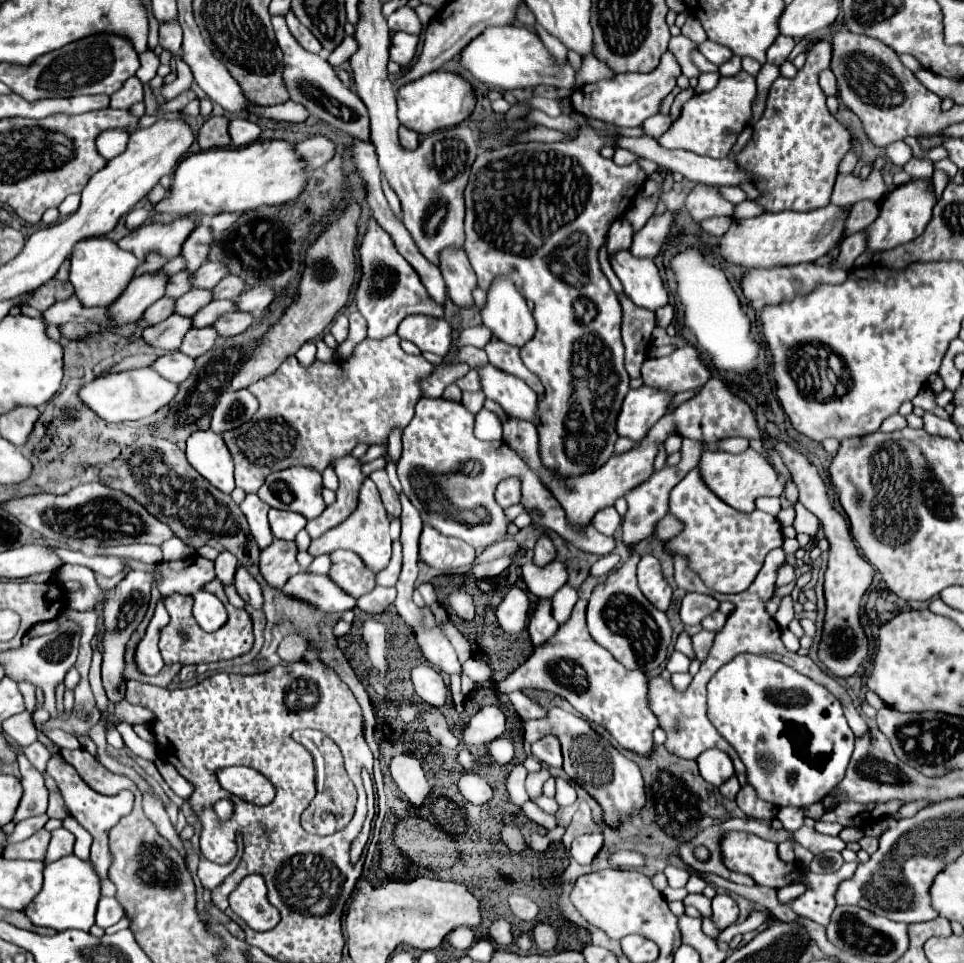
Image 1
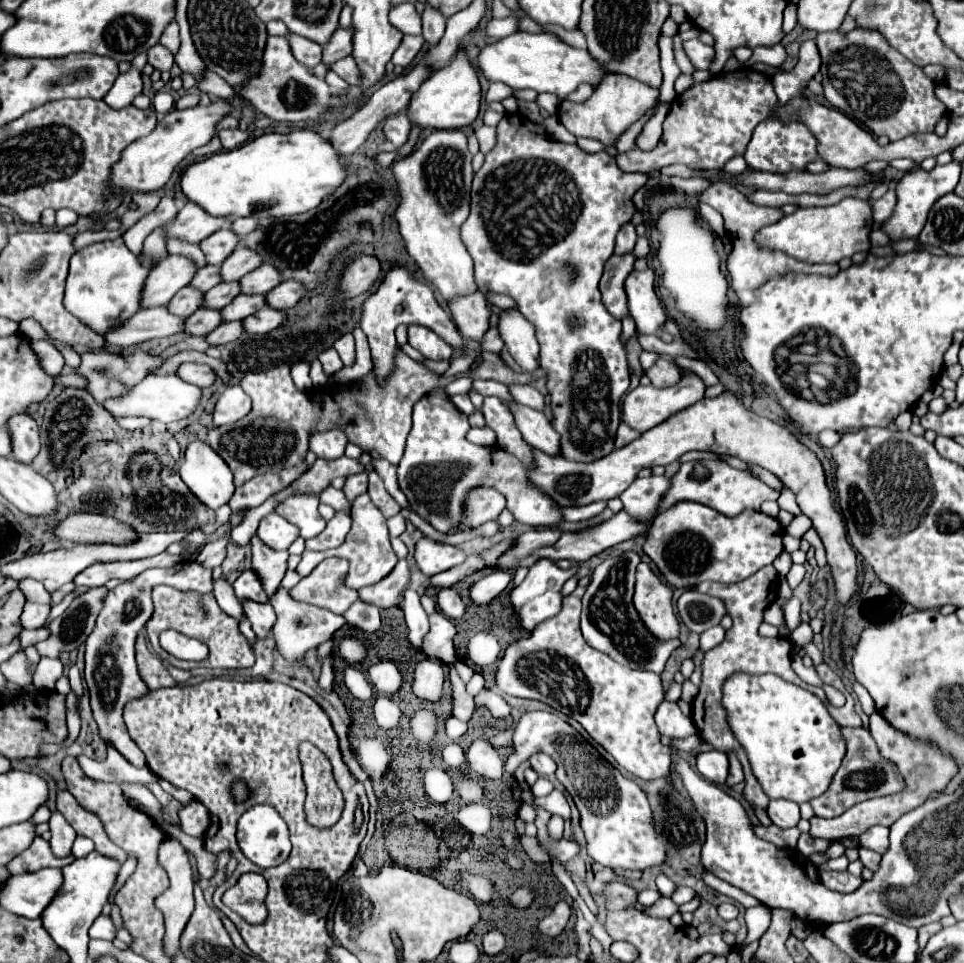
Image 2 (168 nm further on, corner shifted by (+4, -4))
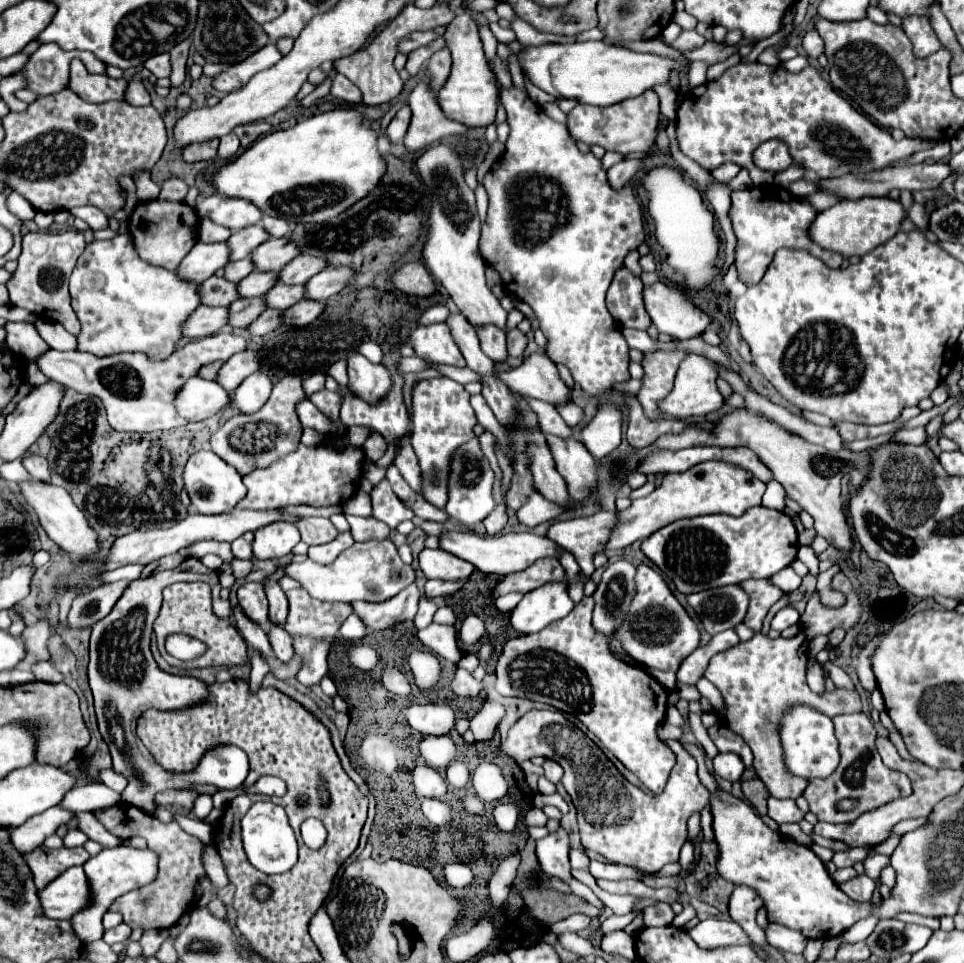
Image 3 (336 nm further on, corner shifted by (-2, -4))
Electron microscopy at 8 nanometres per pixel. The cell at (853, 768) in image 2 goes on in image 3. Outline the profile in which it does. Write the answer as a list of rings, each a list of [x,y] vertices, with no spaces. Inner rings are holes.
[[[862,711],[856,713],[842,713],[838,717],[832,717],[834,721],[834,733],[838,739],[838,751],[840,751],[840,765],[836,767],[836,771],[832,775],[828,775],[826,779],[812,779],[808,789],[804,791],[804,797],[810,803],[810,811],[818,817],[818,821],[826,821],[826,823],[852,823],[854,819],[858,819],[862,813],[872,811],[888,801],[900,799],[900,797],[908,797],[912,793],[912,785],[910,779],[900,773],[900,771],[892,771],[888,769],[880,755],[876,753],[874,741],[876,741],[876,729],[872,725],[872,721],[868,719],[868,715],[864,715]],[[840,799],[860,799],[860,805],[852,811],[838,811],[836,803]]]

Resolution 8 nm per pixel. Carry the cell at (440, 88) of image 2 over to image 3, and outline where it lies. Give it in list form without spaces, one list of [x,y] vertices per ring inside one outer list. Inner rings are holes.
[[[470,13],[456,15],[454,21],[448,25],[444,33],[446,45],[452,55],[452,73],[450,79],[446,81],[444,89],[438,93],[438,105],[440,109],[454,121],[460,121],[468,127],[488,127],[496,119],[496,109],[498,109],[498,79],[496,73],[492,71],[484,49],[482,41],[478,37],[478,25],[470,17]]]

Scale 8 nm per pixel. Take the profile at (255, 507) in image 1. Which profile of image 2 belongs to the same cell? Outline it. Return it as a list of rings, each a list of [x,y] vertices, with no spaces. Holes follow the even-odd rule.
[[[256,533],[252,535],[250,545],[252,545],[252,567],[258,573],[258,577],[262,577],[262,583],[266,585],[266,593],[274,595],[286,573],[288,551],[274,551],[268,545],[262,545]]]

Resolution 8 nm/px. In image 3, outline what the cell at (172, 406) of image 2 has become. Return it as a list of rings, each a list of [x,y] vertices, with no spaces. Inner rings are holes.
[[[192,377],[186,381],[184,389],[176,393],[176,409],[188,421],[204,421],[230,403],[230,395],[216,381],[206,381],[202,377]]]

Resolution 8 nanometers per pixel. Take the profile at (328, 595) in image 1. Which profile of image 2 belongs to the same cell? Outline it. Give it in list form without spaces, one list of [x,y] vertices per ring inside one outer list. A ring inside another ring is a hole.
[[[280,587],[270,597],[270,605],[276,611],[276,623],[274,623],[274,629],[272,629],[276,645],[278,645],[278,649],[282,653],[282,657],[286,657],[290,661],[296,661],[296,659],[304,657],[308,649],[318,647],[320,643],[328,641],[334,635],[334,631],[338,631],[346,623],[346,619],[342,615],[336,615],[330,609],[324,609],[324,607],[318,607],[318,605],[310,605],[310,603],[292,599],[290,591],[284,589],[284,587]]]

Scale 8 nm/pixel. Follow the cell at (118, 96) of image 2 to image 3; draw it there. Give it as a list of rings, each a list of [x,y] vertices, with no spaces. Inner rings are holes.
[[[74,61],[70,81],[66,87],[88,103],[106,103],[106,101],[122,101],[128,81],[110,79],[108,75],[92,75],[84,69],[80,61]]]

